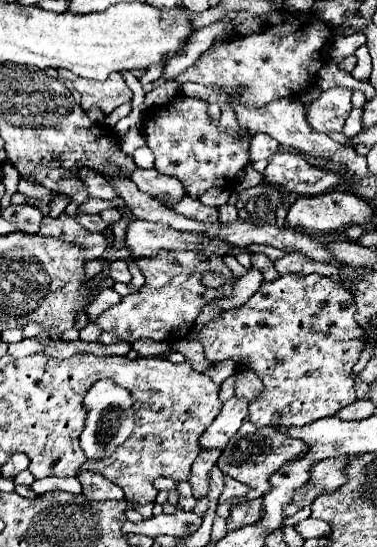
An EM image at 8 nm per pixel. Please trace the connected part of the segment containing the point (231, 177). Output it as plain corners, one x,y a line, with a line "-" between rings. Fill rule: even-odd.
177,95
165,105
165,111
159,111
159,107
147,109
143,113
143,123
147,131
147,147
155,155
155,169
163,175
177,177
191,197
201,197
213,187
233,189
237,173
249,163
249,141
255,133
243,129
243,139
227,133
211,119
209,103
203,99

